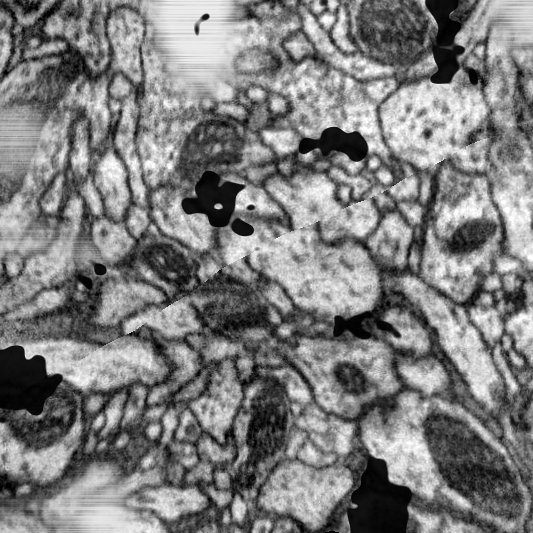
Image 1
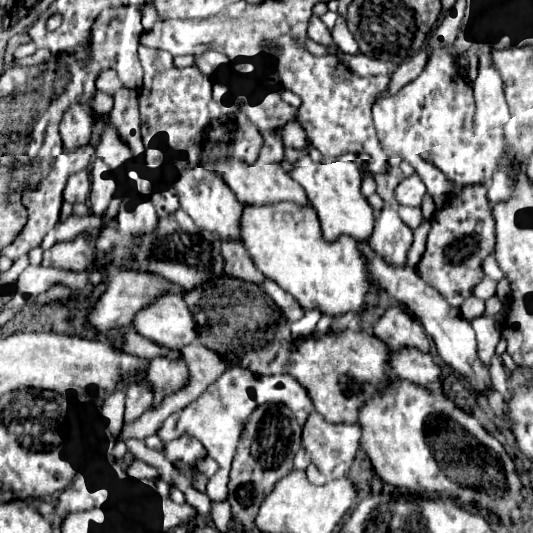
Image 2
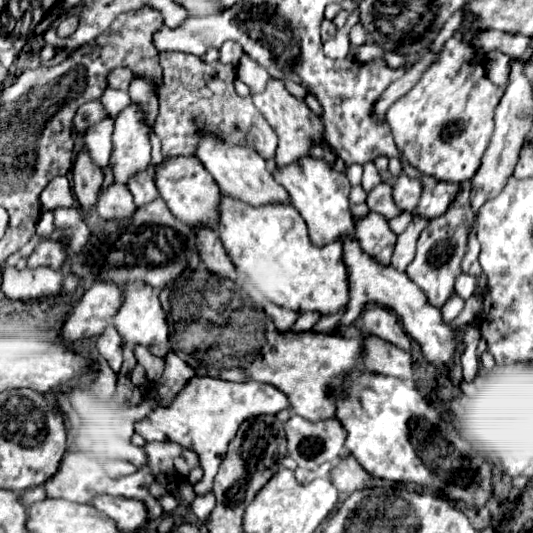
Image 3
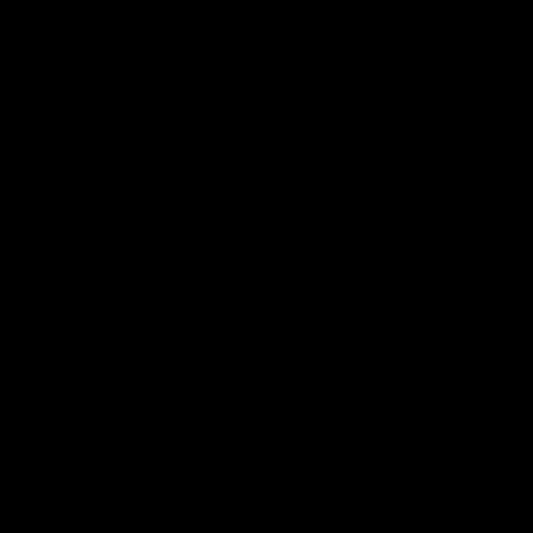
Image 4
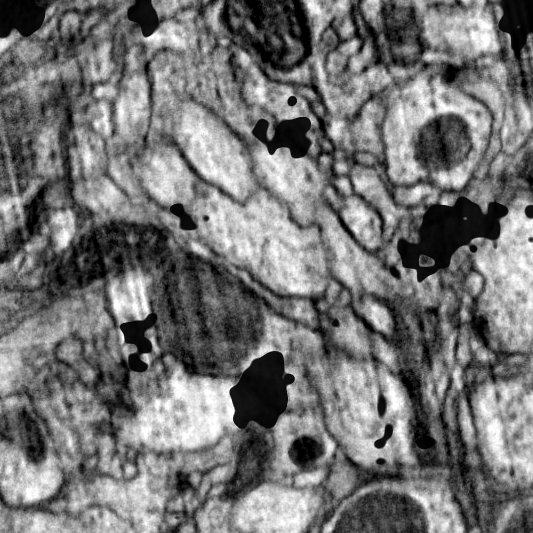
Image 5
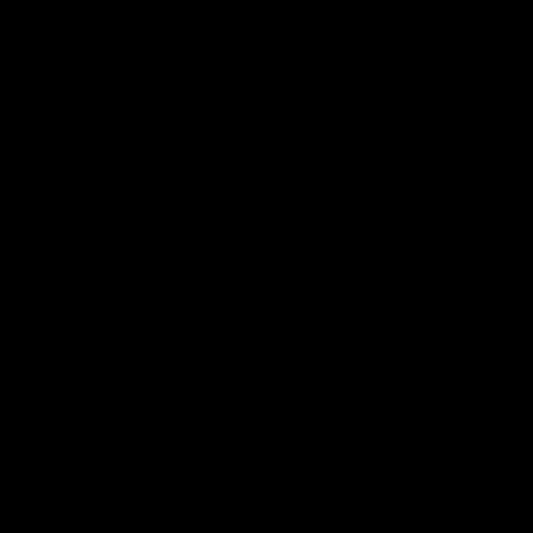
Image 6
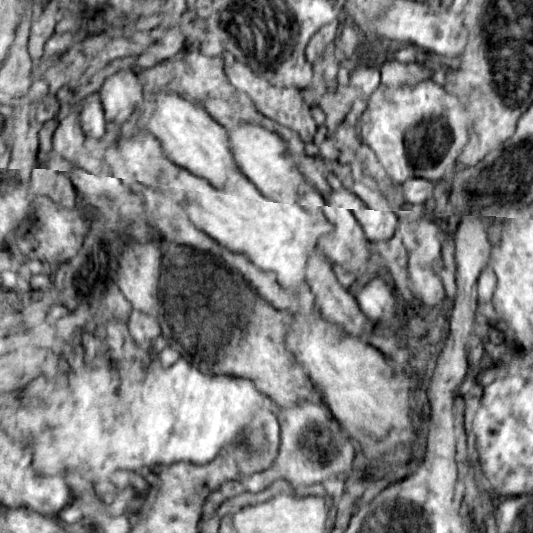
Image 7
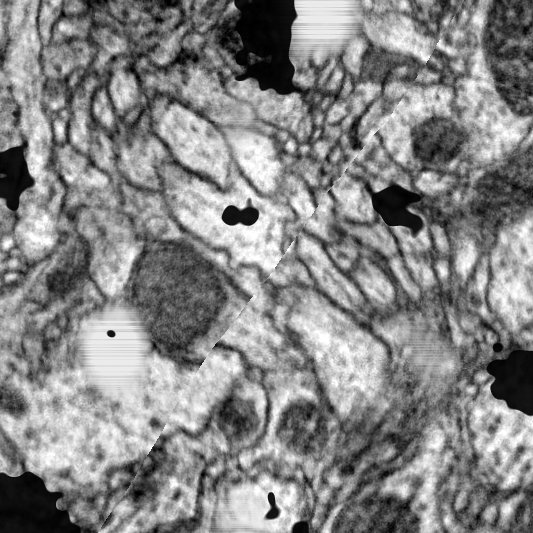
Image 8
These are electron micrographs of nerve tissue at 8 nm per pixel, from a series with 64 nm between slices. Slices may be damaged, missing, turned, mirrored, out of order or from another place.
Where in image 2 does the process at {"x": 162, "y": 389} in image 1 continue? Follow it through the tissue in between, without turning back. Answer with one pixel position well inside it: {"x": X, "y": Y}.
{"x": 166, "y": 377}

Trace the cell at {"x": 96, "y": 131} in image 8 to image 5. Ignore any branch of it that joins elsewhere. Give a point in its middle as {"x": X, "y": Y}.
{"x": 120, "y": 169}

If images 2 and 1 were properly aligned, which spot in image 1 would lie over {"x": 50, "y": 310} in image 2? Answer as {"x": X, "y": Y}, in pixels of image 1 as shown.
{"x": 38, "y": 319}

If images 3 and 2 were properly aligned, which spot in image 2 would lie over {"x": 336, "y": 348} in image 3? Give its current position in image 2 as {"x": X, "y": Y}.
{"x": 349, "y": 342}

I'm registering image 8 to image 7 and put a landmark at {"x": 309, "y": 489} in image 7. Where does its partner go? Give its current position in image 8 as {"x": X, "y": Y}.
{"x": 291, "y": 472}

